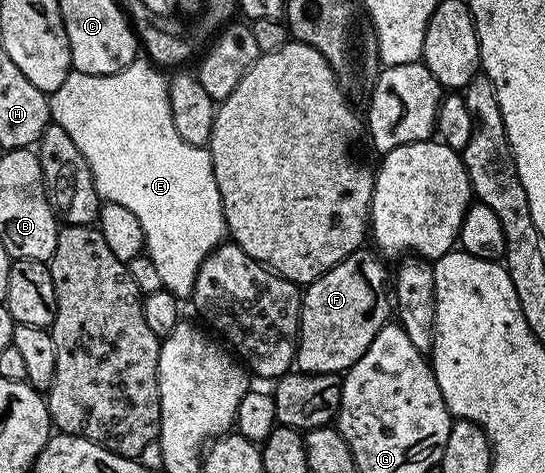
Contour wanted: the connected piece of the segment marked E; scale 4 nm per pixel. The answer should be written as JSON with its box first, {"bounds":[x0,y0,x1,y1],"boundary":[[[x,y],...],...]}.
{"bounds":[50,59,227,299],"boundary":[[[137,59],[133,63],[129,63],[129,67],[125,67],[121,71],[101,75],[100,77],[73,71],[65,79],[65,83],[61,83],[61,87],[57,87],[57,91],[50,94],[51,120],[67,132],[69,139],[73,139],[73,143],[77,143],[77,151],[81,151],[81,155],[85,155],[85,159],[89,163],[89,171],[93,175],[95,189],[99,192],[100,198],[104,202],[121,203],[121,207],[129,207],[129,211],[133,211],[133,215],[137,215],[137,220],[141,222],[141,231],[145,231],[146,256],[153,259],[153,267],[157,267],[157,275],[161,275],[163,288],[169,290],[175,297],[187,299],[191,296],[197,279],[197,271],[201,267],[203,260],[215,248],[224,244],[225,234],[227,233],[227,220],[223,214],[221,191],[217,191],[217,179],[213,175],[210,152],[204,146],[185,143],[185,139],[181,139],[181,135],[177,135],[177,127],[173,127],[173,115],[169,111],[169,99],[167,98],[168,78],[166,76],[162,77],[158,72],[162,73],[147,59]]]}

